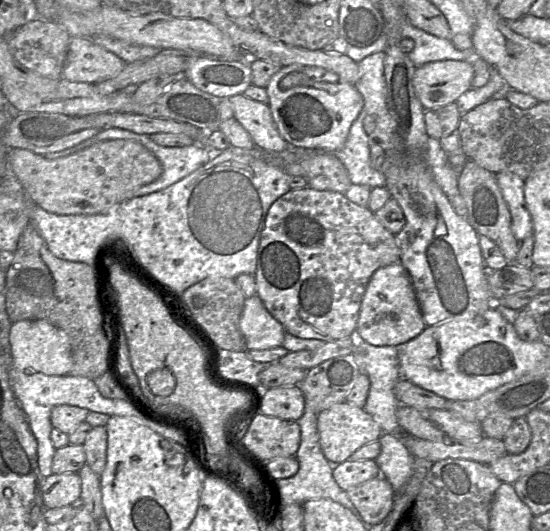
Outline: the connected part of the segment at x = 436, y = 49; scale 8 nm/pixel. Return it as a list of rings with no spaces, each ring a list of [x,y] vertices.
[[[408,19],[401,29],[400,37],[402,39],[410,38],[414,40],[414,50],[407,55],[416,67],[429,62],[444,60],[463,60],[473,64],[473,59],[475,58],[473,45],[469,49],[459,50],[452,41],[441,39],[416,28]]]

